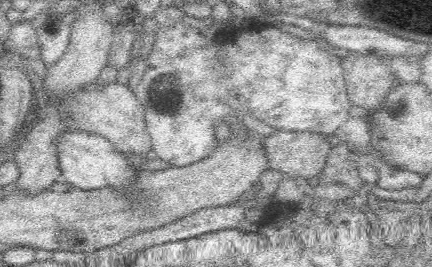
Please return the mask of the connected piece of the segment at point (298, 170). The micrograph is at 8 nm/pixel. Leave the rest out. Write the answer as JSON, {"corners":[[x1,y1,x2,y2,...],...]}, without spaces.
{"corners":[[274,130,268,137,264,138,264,149,268,153,268,169,282,171,284,176,302,178,308,182,318,179,325,167,330,142,327,136,312,131,290,132,287,130]]}

